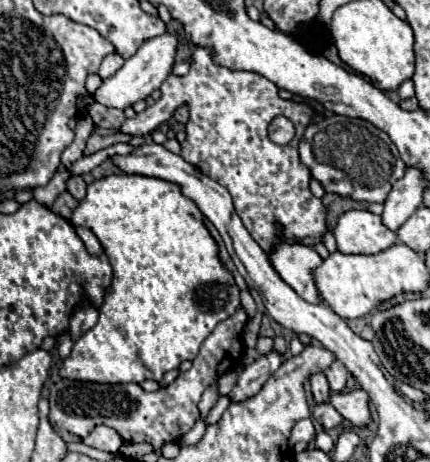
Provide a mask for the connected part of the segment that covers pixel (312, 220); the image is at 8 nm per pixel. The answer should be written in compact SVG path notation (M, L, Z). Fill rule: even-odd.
M198 47L194 51L188 75L168 75L160 89L162 97L134 119L126 119L120 127L122 133L152 133L172 119L180 105L188 105L190 119L186 123L186 141L182 143L180 155L204 175L228 187L234 209L252 239L266 253L272 253L280 241L306 247L324 241L328 211L322 201L310 193L312 175L298 157L298 141L314 117L314 109L308 103L280 99L278 87L258 73L232 71L214 63L208 47ZM278 115L288 117L296 127L296 135L288 145L276 145L268 137L268 125Z

